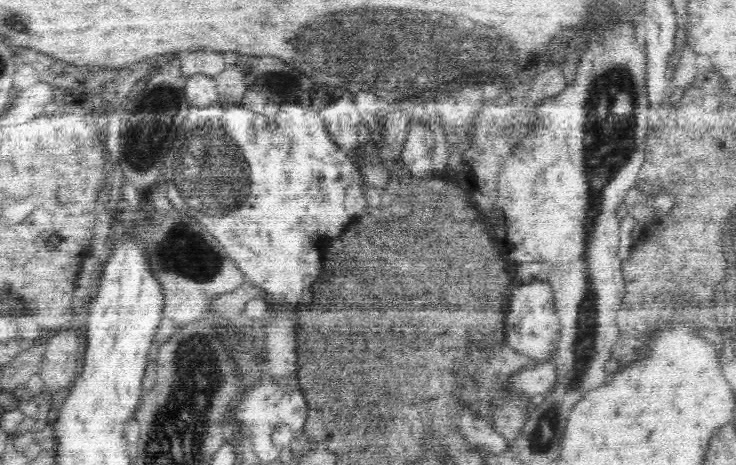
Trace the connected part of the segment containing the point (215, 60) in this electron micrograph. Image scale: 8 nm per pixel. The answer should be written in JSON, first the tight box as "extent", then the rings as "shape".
{"extent":[179,51,227,78],"shape":[[[184,51],[179,53],[179,57],[182,61],[180,67],[187,78],[198,74],[214,78],[227,67],[224,56],[218,51]]]}

